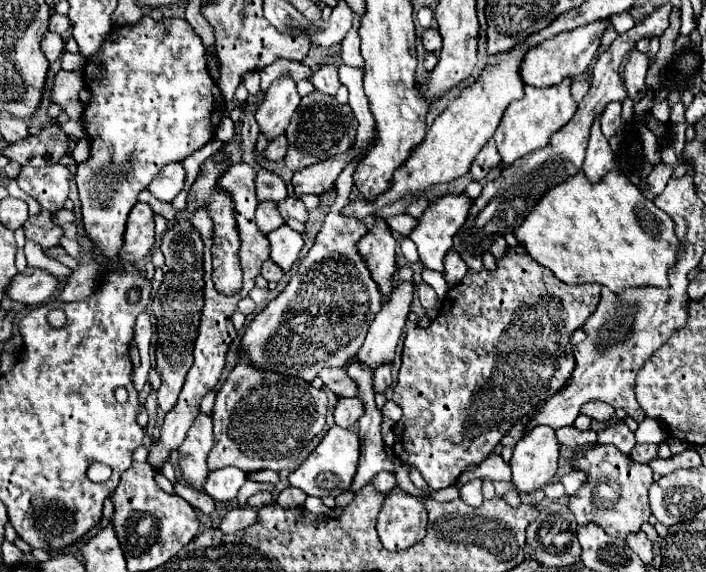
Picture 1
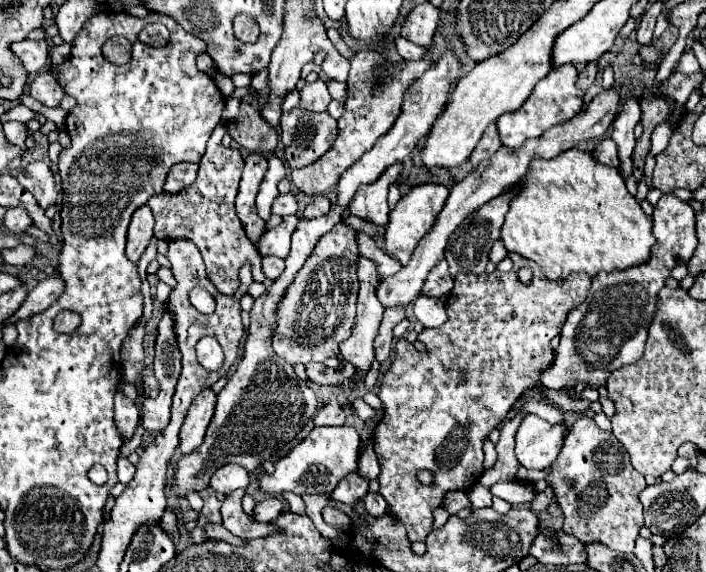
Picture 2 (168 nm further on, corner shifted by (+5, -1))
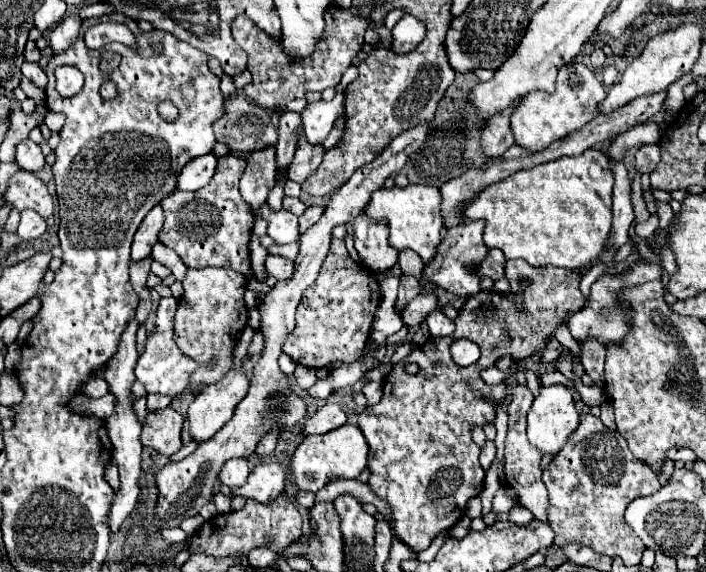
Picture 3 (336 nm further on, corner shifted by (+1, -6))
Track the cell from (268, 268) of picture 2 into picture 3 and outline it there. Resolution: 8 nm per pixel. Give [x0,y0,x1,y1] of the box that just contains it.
[265,255,293,281]

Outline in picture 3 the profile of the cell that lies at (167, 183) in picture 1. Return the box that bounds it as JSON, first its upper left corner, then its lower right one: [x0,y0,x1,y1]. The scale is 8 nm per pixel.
[177,153,217,191]

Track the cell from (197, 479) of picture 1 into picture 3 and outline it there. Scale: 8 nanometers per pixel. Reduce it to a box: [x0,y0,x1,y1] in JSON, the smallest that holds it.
[187,326,254,443]

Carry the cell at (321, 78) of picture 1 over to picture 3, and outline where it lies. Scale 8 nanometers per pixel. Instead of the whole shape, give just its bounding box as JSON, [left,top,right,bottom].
[301,93,343,143]

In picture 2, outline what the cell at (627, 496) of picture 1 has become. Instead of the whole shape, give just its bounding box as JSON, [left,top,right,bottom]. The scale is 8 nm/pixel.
[547,416,647,554]

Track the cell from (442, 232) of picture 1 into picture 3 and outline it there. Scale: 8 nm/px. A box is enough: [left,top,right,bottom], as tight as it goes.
[365,185,443,263]

